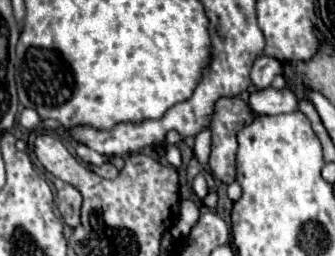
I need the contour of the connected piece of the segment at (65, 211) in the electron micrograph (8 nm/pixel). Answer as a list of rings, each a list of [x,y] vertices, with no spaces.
[[[50,176],[52,184],[56,186],[56,198],[58,198],[58,210],[64,218],[64,222],[70,228],[76,228],[80,224],[80,204],[82,204],[82,196],[76,188],[72,188],[70,184]]]

